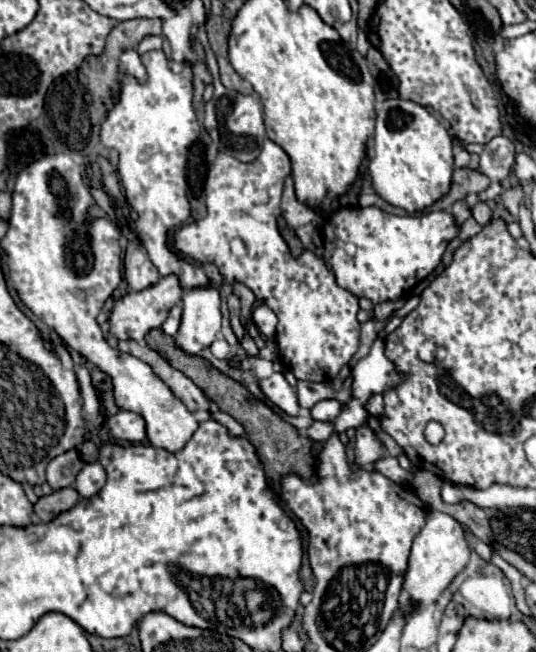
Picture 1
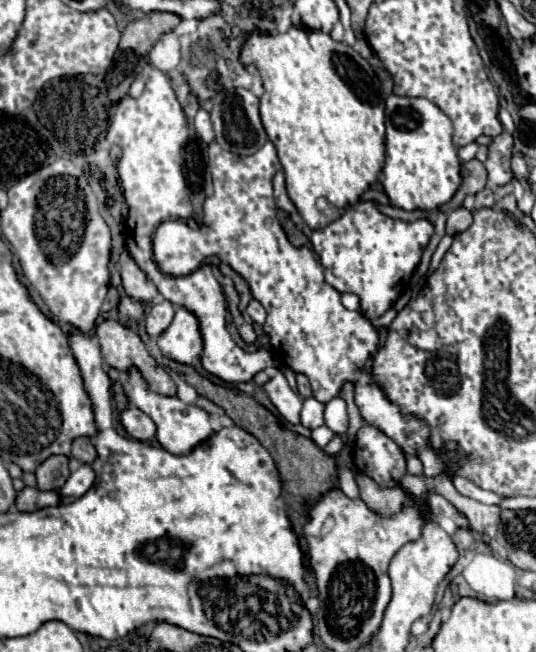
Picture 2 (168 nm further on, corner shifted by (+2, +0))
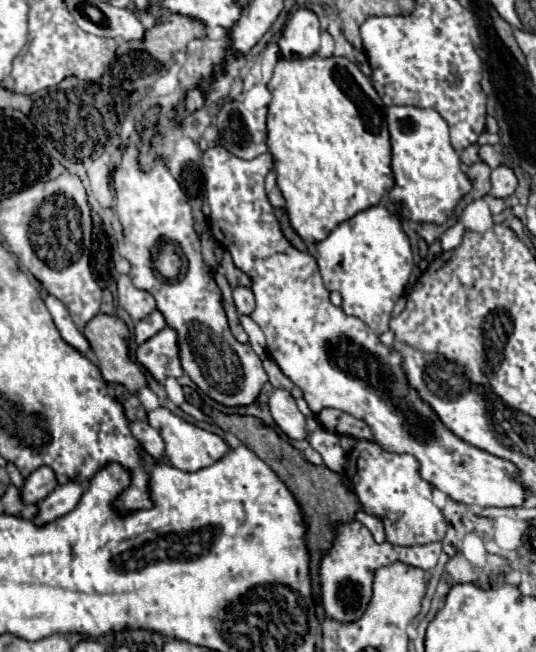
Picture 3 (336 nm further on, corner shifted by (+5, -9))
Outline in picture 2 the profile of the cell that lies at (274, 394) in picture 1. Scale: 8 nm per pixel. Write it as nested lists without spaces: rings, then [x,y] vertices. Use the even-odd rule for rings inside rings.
[[[276,373],[268,383],[264,383],[264,391],[288,423],[300,423],[302,399],[298,393],[294,393],[290,389],[290,385],[282,373]]]

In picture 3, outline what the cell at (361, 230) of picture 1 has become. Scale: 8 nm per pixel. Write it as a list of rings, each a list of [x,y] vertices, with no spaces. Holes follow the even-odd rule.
[[[371,206],[339,224],[317,244],[317,264],[325,288],[341,294],[345,314],[361,318],[377,334],[389,330],[393,306],[413,272],[411,244],[395,214],[383,206]]]

